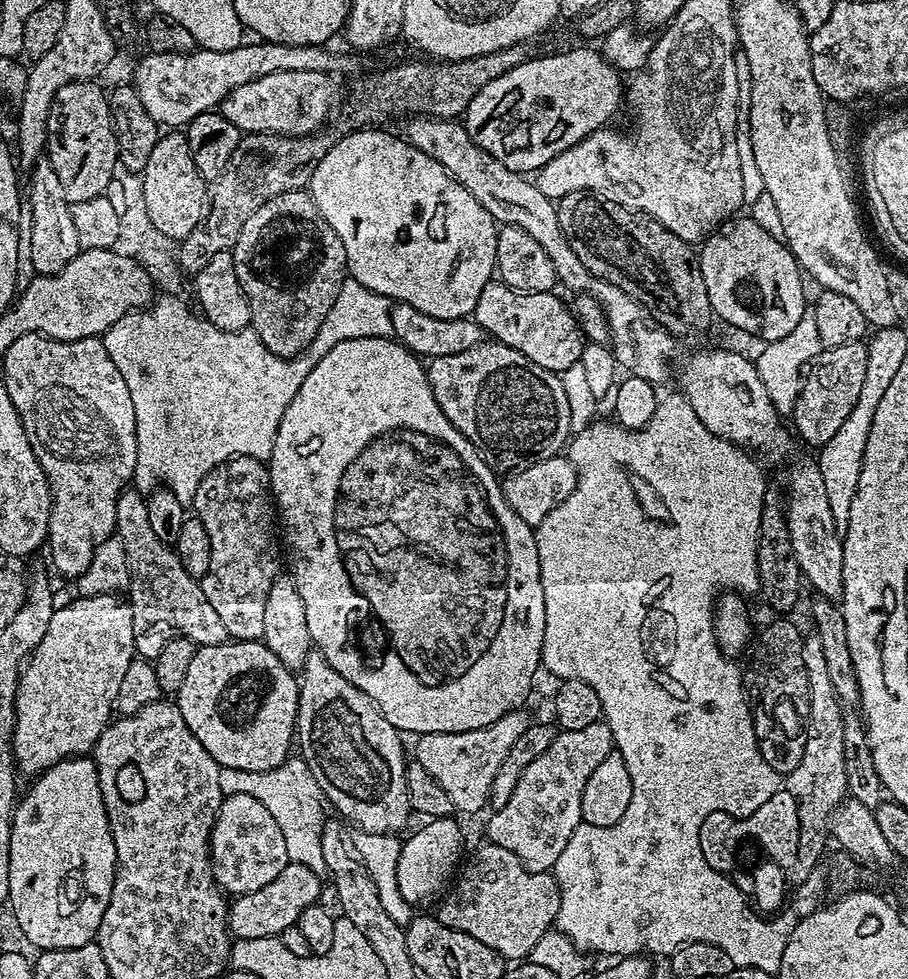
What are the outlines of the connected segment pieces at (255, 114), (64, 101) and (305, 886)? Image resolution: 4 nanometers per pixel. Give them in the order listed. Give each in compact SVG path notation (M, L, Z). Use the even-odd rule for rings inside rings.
M286 70L266 74L266 78L258 78L246 82L246 86L238 86L218 106L218 110L234 126L238 126L241 134L272 132L275 136L311 136L321 131L329 123L333 115L332 107L336 104L336 84L331 75L326 73L311 73L310 70Z
M75 80L62 86L62 90L58 90L58 94L50 106L46 159L50 162L50 166L54 166L54 174L58 174L59 180L62 181L62 190L66 194L69 205L105 195L117 162L116 135L105 89L100 89L96 82Z
M289 863L274 878L262 886L262 890L254 890L245 896L235 897L228 910L228 931L236 940L246 938L270 938L282 934L282 930L294 928L302 911L308 906L317 903L320 897L321 877L309 867L301 863Z

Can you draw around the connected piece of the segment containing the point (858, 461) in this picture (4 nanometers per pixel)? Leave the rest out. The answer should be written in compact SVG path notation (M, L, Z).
M869 337L867 341L867 358L865 380L858 394L858 401L854 402L854 409L849 417L842 422L842 427L830 438L830 442L819 449L816 463L822 473L828 496L848 496L848 501L854 500L854 493L858 486L858 479L862 468L862 455L865 454L866 438L869 437L870 426L873 424L874 411L882 400L882 392L876 392L876 340Z

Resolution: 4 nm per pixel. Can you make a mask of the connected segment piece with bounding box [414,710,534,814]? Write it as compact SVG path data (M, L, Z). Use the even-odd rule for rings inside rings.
M517 710L478 730L426 732L417 739L420 741L416 744L414 760L446 790L457 813L480 812L488 804L490 786L494 786L494 777L502 767L506 754L510 754L510 746L526 734L533 722L533 717L528 717L524 710Z

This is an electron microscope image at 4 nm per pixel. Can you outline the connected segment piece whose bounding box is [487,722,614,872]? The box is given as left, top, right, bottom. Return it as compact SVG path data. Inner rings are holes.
M603 722L583 730L561 731L549 748L522 770L522 778L518 778L518 786L514 794L510 794L510 802L491 813L487 839L509 850L531 872L551 871L566 843L581 827L582 790L586 790L586 781L602 758L613 751L610 726Z

